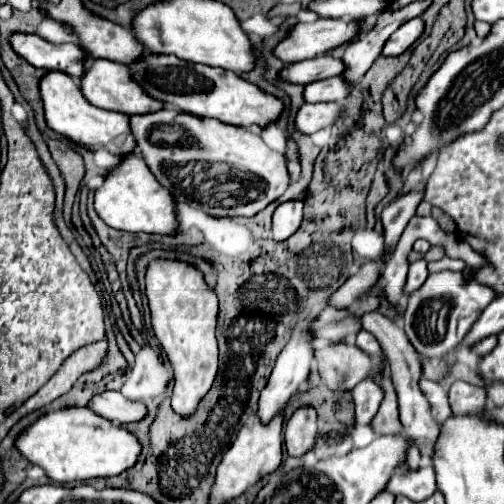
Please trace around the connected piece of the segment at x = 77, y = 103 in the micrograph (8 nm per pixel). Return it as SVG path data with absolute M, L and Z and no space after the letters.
M56 70L48 72L40 78L38 88L40 88L42 104L44 104L46 126L50 130L62 134L64 138L72 140L74 144L86 146L88 150L104 148L116 156L122 156L122 154L128 154L134 150L136 142L134 142L134 136L128 126L128 116L120 114L120 112L100 110L100 108L88 104L88 100L80 92L78 82L74 82L74 78L70 78L68 74L56 72Z

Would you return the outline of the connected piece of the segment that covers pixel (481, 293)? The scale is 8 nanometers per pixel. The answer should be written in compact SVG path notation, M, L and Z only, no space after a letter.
M442 270L430 274L428 280L408 296L402 328L420 356L444 358L464 340L472 324L480 318L482 310L494 300L494 296L496 294L490 288L476 284L476 280L472 278L466 278L464 272Z

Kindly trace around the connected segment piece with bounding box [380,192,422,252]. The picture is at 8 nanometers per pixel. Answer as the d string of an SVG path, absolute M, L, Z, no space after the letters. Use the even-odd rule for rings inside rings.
M410 192L406 196L396 198L394 202L390 202L382 214L380 214L380 222L384 228L384 248L388 252L392 252L402 236L402 230L406 228L408 220L416 214L416 206L422 200L422 192Z

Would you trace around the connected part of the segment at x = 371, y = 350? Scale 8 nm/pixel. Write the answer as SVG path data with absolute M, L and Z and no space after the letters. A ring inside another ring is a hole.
M360 330L360 332L358 332L358 338L356 338L356 346L358 346L360 350L364 350L366 354L374 354L374 356L378 356L378 358L380 358L382 348L380 348L378 340L376 340L370 332Z

